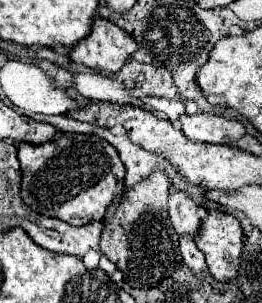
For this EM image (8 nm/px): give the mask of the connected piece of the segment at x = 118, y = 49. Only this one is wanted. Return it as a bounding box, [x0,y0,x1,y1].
[71,17,137,73]

